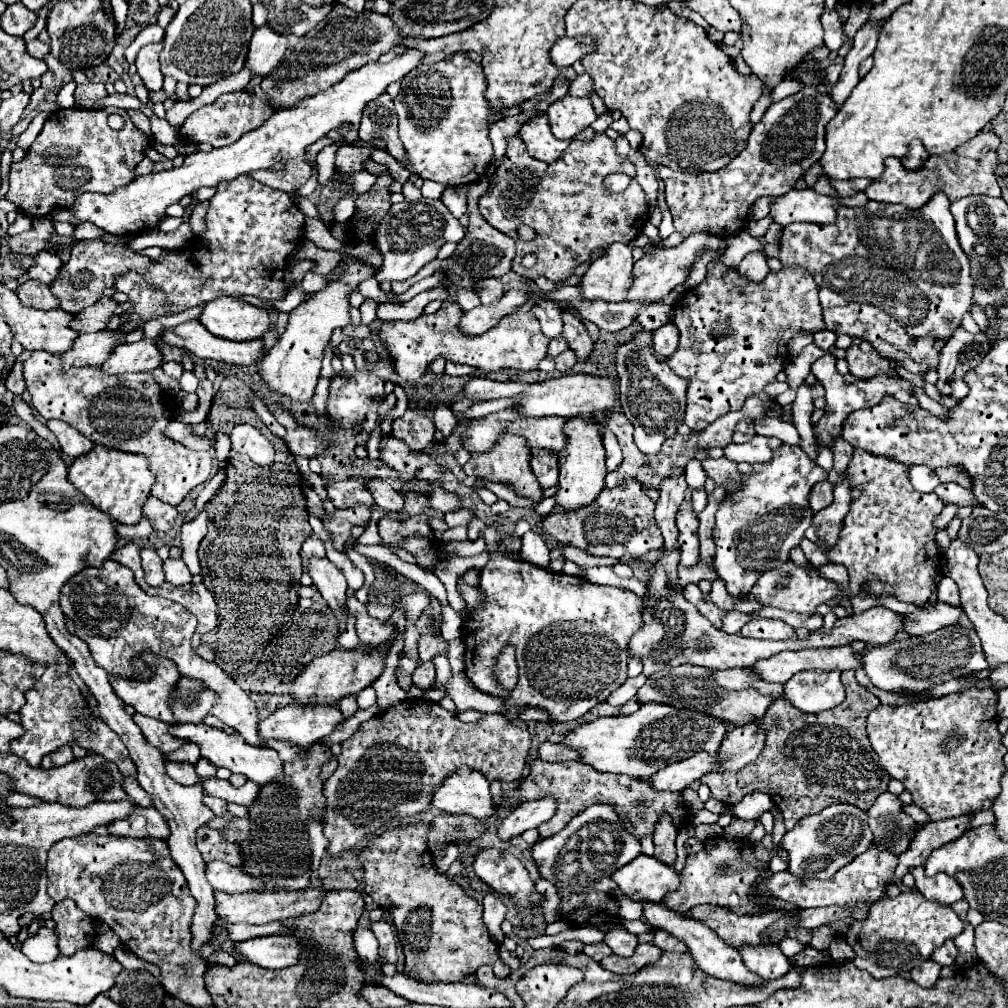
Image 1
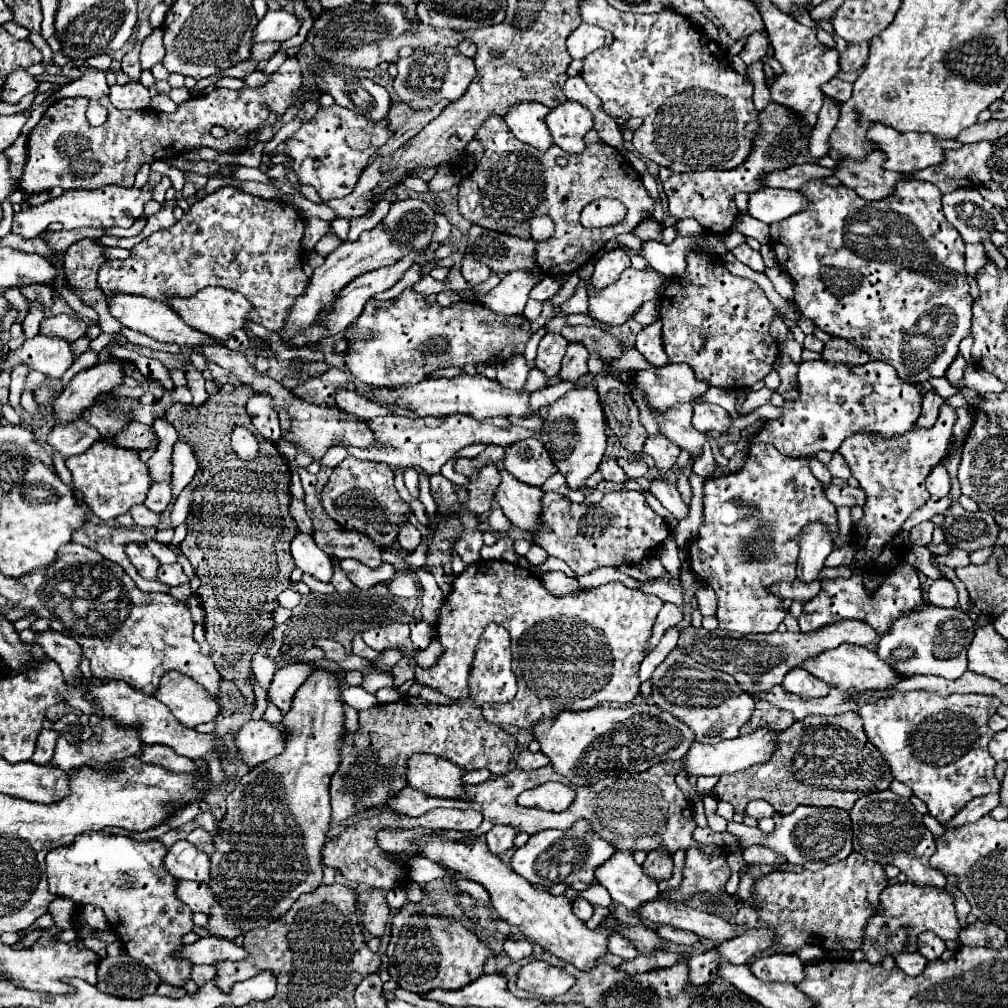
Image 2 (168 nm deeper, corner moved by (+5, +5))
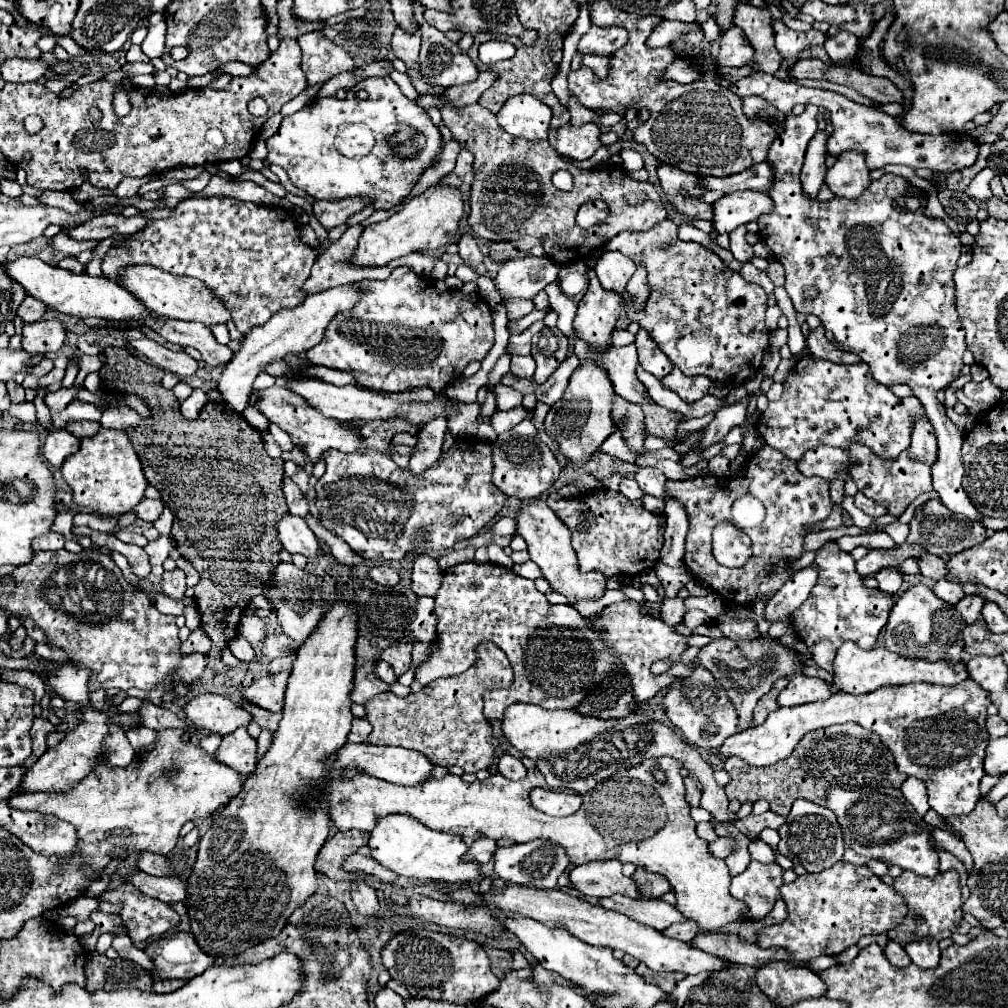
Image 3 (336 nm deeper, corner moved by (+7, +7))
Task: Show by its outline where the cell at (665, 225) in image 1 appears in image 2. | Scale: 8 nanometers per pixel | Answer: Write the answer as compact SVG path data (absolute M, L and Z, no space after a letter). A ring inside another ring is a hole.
M685 218L680 220L675 227L677 227L677 236L697 236L700 237L705 229L693 218Z

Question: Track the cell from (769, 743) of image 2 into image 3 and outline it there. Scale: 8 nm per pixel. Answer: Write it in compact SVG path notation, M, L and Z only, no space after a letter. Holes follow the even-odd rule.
M965 679L955 687L913 683L905 687L885 687L865 695L835 693L827 701L781 707L769 713L765 723L727 737L717 755L725 759L739 757L747 765L765 767L787 759L805 733L835 723L855 721L863 729L879 735L883 745L893 753L899 773L913 775L927 785L933 811L941 817L965 815L971 813L981 799L979 781L985 775L983 759L989 743L985 719L989 705L989 693L971 679Z

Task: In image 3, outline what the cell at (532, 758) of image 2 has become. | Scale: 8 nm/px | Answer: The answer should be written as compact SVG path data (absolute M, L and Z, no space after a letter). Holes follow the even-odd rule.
M503 755L503 757L499 759L499 763L497 763L497 771L499 771L501 775L505 775L507 779L521 779L521 777L527 773L527 769L525 769L525 765L521 763L521 759L517 759L517 757L513 757L513 755Z

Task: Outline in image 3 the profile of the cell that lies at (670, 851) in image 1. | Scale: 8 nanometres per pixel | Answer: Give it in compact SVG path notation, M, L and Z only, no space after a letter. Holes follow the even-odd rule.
M637 867L637 871L633 873L633 879L635 879L637 887L641 889L643 899L661 897L663 893L671 891L671 885L669 885L669 881L665 881L665 877L657 875L657 873L649 873L647 869L641 869L641 867Z

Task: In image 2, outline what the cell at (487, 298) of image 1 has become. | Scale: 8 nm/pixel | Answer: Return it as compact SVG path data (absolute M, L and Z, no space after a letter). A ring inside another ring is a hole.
M463 257L463 261L461 261L461 271L463 271L465 279L467 279L471 285L479 285L479 283L483 283L483 281L491 275L491 269L489 269L487 265L483 265L483 263L479 263L479 261L471 259L471 257Z

